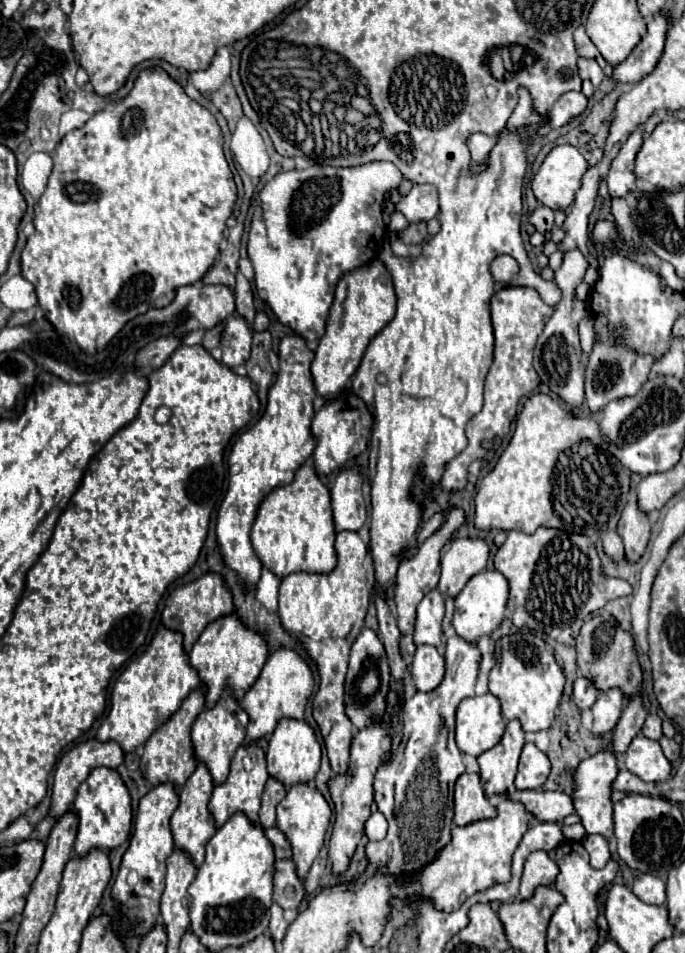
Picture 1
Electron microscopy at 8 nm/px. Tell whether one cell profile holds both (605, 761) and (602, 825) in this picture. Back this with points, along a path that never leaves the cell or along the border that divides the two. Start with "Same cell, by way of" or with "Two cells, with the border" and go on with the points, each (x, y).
Same cell, by way of (596, 822)

